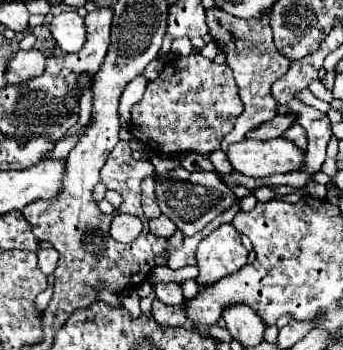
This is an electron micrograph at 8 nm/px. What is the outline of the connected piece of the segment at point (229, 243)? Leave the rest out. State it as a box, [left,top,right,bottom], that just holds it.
[196,225,248,283]

